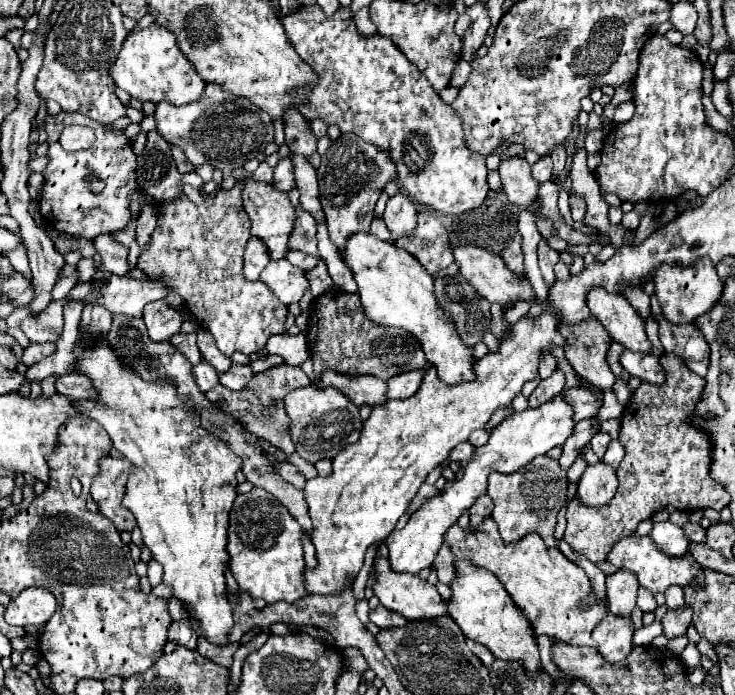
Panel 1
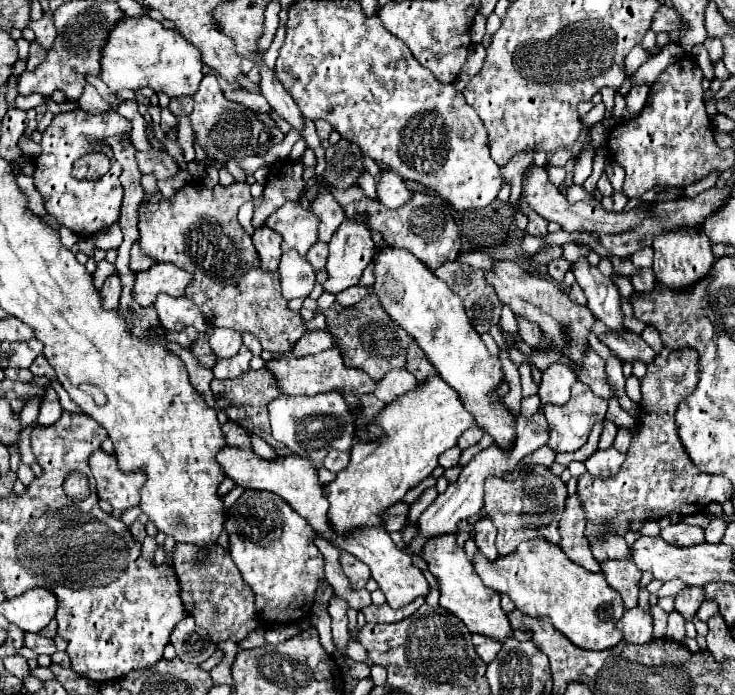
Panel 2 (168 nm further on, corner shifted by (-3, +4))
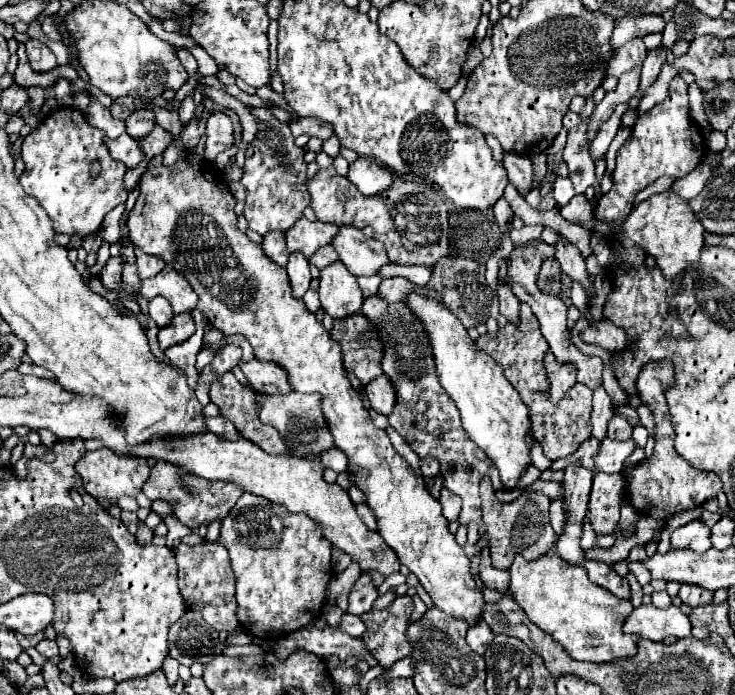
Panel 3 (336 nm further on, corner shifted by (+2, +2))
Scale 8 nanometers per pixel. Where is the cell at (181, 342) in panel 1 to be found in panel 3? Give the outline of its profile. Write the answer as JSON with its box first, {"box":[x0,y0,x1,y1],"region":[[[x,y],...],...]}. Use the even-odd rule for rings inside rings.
{"box":[158,313,196,351],"region":[[[188,313],[176,315],[168,327],[162,327],[162,329],[158,331],[160,349],[166,351],[168,347],[178,345],[180,341],[186,341],[194,331],[196,331],[196,327],[194,327],[192,317],[188,317]]]}

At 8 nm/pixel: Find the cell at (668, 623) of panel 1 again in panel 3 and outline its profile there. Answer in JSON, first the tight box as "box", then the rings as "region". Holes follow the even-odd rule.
{"box":[678,585,712,607],"region":[[[682,585],[678,597],[682,599],[682,603],[690,605],[690,607],[698,607],[698,605],[708,605],[712,601],[712,593],[708,593],[706,589],[700,589],[696,585]]]}

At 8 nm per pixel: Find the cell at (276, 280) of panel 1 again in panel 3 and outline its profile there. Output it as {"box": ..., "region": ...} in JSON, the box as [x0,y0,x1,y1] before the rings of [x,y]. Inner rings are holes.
{"box":[286,253,310,299],"region":[[[290,253],[288,265],[286,265],[288,277],[290,277],[290,285],[292,285],[292,295],[296,299],[302,299],[302,295],[308,291],[310,287],[310,269],[308,269],[308,261],[302,253]]]}

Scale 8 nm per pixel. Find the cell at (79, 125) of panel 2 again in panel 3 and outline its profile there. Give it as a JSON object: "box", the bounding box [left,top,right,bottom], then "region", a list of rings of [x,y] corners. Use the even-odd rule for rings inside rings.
{"box":[20,109,128,235],"region":[[[58,109],[50,113],[38,129],[24,137],[22,159],[26,163],[20,183],[24,191],[38,199],[42,209],[52,219],[56,233],[66,235],[94,235],[100,231],[100,225],[108,211],[116,205],[126,203],[124,173],[128,167],[110,157],[104,143],[104,131],[92,127],[78,109]],[[98,159],[102,163],[102,173],[98,177],[88,175],[88,163]]]}

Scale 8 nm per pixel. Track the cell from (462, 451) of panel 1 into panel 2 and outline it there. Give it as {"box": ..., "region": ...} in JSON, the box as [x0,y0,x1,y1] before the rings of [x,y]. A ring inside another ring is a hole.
{"box":[439,447,461,469],"region":[[[453,447],[445,453],[441,453],[441,459],[439,459],[439,465],[443,469],[449,469],[449,467],[455,467],[459,463],[459,457],[461,457],[461,449],[459,447]]]}

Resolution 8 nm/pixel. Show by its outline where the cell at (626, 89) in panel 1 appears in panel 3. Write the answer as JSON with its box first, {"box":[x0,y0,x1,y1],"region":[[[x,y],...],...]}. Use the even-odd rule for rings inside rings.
{"box":[612,15,664,47],"region":[[[640,15],[640,17],[624,17],[616,21],[616,29],[612,33],[612,45],[620,47],[622,43],[644,37],[648,33],[662,33],[664,31],[664,17],[662,15]]]}

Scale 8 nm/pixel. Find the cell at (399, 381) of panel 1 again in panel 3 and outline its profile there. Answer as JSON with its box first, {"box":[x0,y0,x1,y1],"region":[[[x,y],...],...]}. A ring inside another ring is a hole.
{"box":[364,375,396,415],"region":[[[380,375],[374,381],[370,381],[364,387],[364,391],[366,391],[366,397],[368,397],[372,409],[376,409],[382,415],[392,413],[392,409],[396,405],[396,389],[386,375]]]}

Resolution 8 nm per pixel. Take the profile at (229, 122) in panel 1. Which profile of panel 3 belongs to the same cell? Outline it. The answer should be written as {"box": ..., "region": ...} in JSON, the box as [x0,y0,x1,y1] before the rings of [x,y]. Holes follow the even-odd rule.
{"box":[204,111,234,163],"region":[[[216,111],[206,119],[206,137],[208,139],[204,145],[204,157],[208,163],[214,163],[218,153],[234,145],[232,121],[224,111]]]}

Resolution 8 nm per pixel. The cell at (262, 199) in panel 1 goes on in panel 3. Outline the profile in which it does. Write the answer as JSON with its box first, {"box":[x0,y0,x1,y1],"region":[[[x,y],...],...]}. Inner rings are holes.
{"box":[284,217,338,257],"region":[[[306,217],[298,219],[288,231],[284,231],[288,251],[302,251],[310,257],[320,245],[328,245],[336,235],[338,225],[322,223],[322,221],[308,221]]]}

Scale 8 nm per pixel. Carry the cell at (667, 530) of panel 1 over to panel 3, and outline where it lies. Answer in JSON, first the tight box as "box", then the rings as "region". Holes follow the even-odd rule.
{"box":[670,519,710,553],"region":[[[694,519],[684,527],[678,527],[670,535],[670,547],[674,549],[692,549],[696,553],[708,551],[710,545],[710,529],[700,521]]]}

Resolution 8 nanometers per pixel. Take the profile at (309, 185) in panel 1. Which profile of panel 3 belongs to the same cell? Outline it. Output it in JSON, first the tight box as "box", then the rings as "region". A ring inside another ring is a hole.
{"box":[330,225,388,277],"region":[[[340,225],[330,245],[340,255],[340,261],[344,261],[344,265],[358,277],[376,275],[378,269],[388,263],[380,241],[364,237],[362,231],[352,225]]]}

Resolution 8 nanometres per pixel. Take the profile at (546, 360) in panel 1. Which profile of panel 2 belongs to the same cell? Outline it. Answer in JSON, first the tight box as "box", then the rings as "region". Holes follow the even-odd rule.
{"box":[517,315,541,349],"region":[[[517,315],[517,325],[519,325],[519,335],[521,335],[521,339],[527,343],[527,345],[531,345],[531,349],[539,349],[539,345],[541,345],[541,329],[535,325],[535,323],[531,323],[531,321],[527,321],[525,317],[521,317],[521,315]]]}

